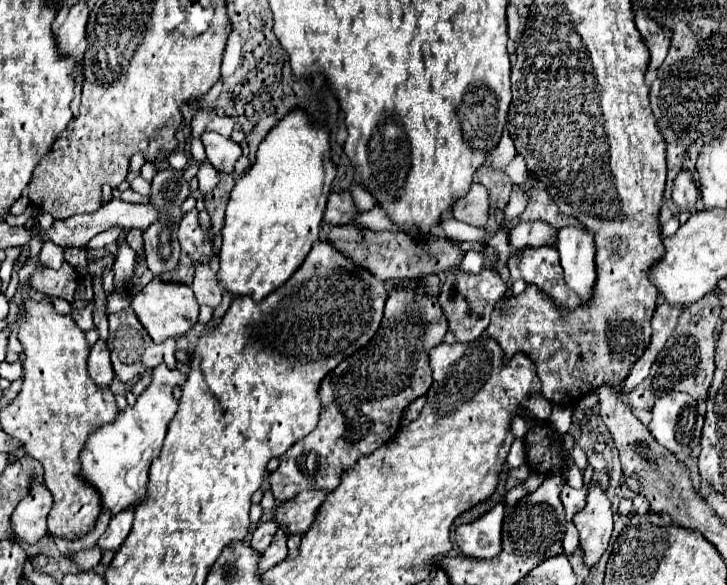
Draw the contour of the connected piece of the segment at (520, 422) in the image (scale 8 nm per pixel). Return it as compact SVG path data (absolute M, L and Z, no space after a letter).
M514 417L514 419L510 421L510 431L512 431L512 435L514 435L516 439L524 439L524 433L528 431L528 423L526 423L522 417Z

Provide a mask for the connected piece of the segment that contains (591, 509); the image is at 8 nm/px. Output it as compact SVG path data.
M592 483L588 487L586 505L584 509L580 509L580 513L576 513L574 525L580 533L584 563L594 565L606 551L612 535L612 503L598 483Z

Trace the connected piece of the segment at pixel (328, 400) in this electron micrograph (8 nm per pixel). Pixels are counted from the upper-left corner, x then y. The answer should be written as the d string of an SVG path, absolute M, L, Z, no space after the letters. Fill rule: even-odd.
M420 289L390 291L378 333L366 347L358 349L352 357L346 357L322 379L318 389L322 403L318 427L294 443L280 457L280 467L272 471L270 485L278 505L290 501L304 489L336 489L348 467L398 433L402 411L432 385L428 353L442 343L446 331L448 321L438 301L430 299Z

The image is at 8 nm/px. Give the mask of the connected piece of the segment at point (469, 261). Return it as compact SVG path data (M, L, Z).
M468 251L466 257L464 257L464 261L460 263L460 269L464 269L466 273L478 273L482 269L484 259L490 259L494 263L492 251L486 251L486 255L484 253L476 253L476 251Z

